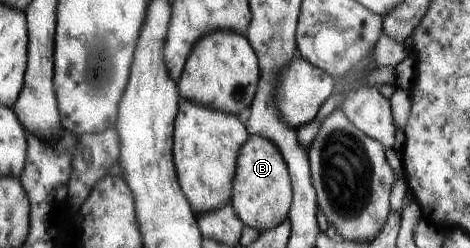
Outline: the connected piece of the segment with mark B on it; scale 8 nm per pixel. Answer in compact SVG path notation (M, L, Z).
M250 135L238 151L236 175L232 179L232 199L238 217L259 232L268 231L280 225L289 215L293 189L287 163L282 153L270 139Z

